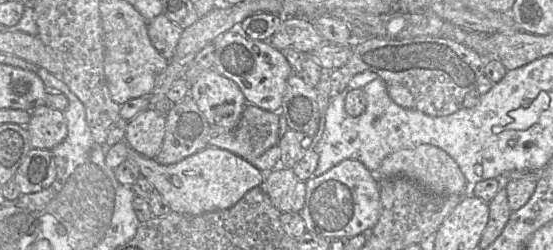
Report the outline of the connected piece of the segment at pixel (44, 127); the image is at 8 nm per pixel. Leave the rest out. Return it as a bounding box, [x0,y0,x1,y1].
[25,104,68,150]

